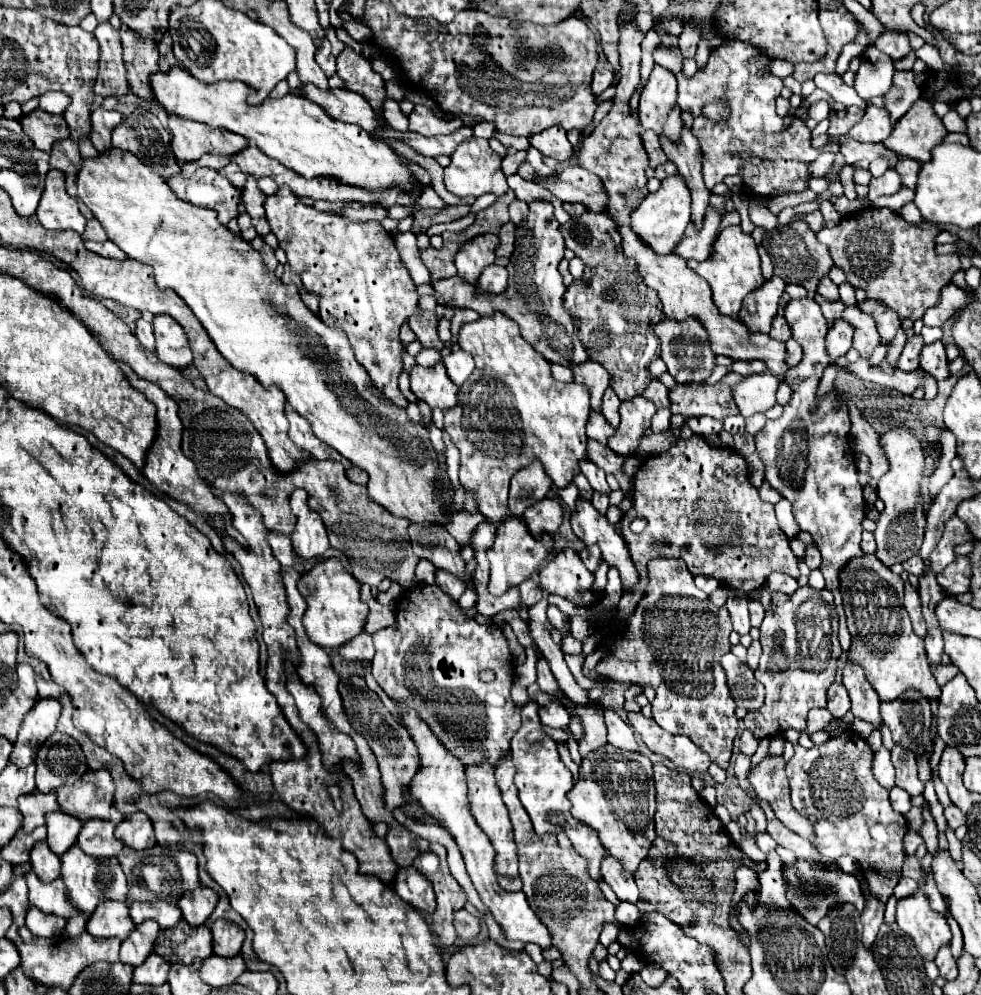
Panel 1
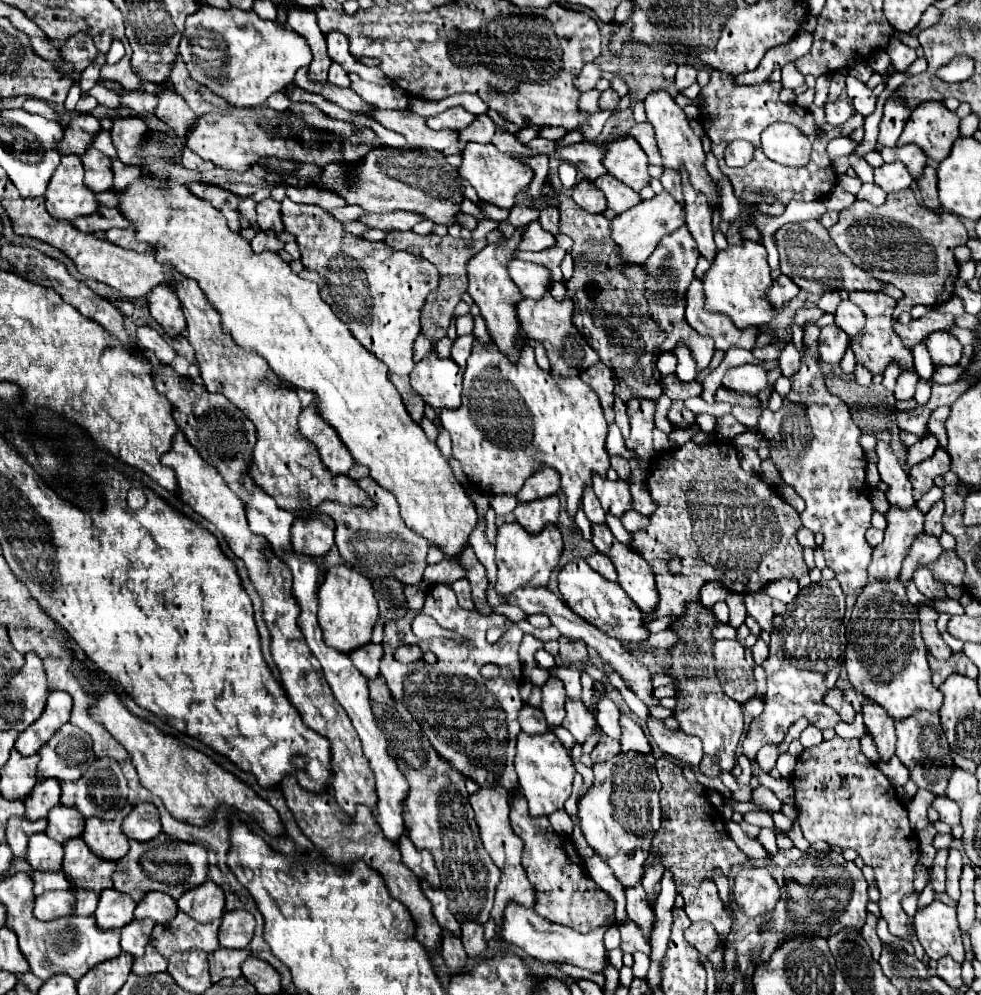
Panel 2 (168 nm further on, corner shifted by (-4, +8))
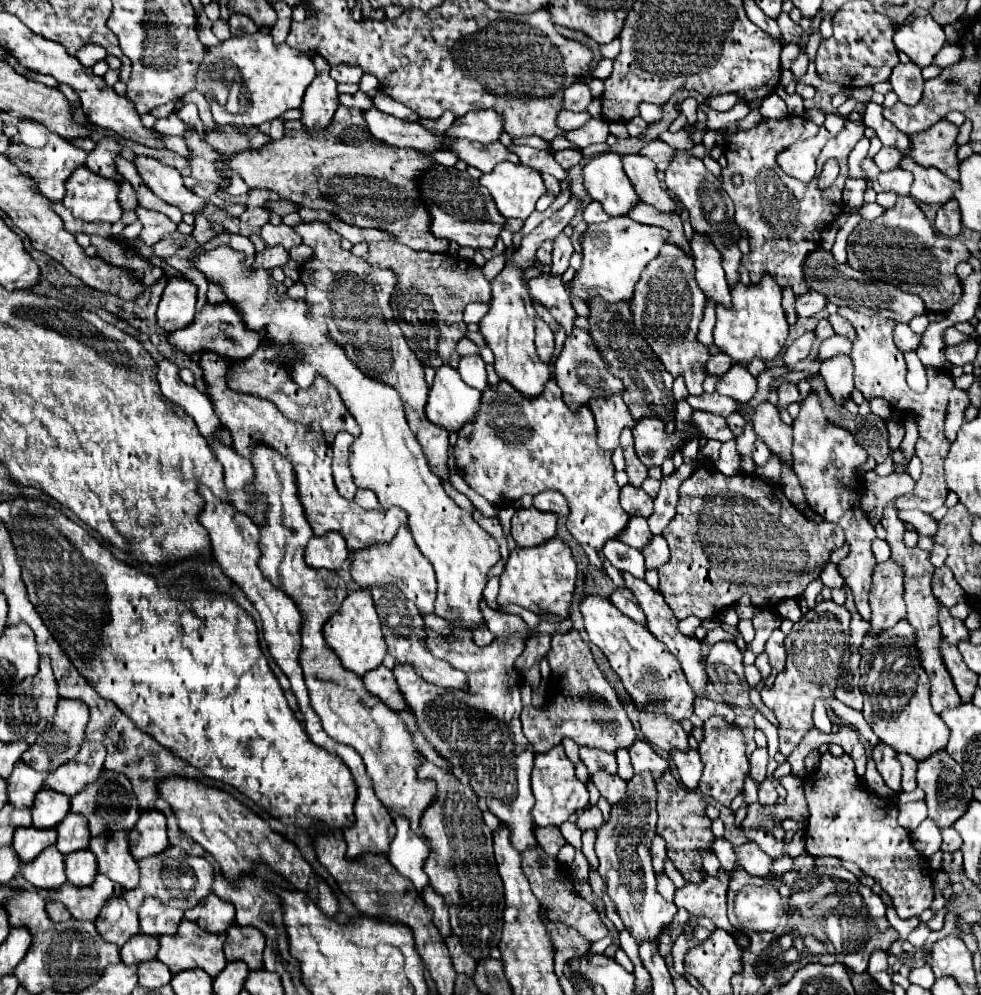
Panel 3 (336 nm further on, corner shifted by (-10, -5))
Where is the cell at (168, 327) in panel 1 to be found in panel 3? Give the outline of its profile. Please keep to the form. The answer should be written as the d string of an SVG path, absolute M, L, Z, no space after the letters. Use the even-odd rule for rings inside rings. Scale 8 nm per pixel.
M170 277L158 303L158 327L164 331L184 329L194 319L198 287L182 277Z

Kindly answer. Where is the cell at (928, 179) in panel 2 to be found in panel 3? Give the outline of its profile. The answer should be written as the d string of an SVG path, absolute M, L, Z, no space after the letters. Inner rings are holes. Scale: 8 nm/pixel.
M952 199L940 207L940 211L936 215L936 229L938 229L938 233L942 233L946 237L960 235L962 223L960 223L960 211L958 211L956 199Z

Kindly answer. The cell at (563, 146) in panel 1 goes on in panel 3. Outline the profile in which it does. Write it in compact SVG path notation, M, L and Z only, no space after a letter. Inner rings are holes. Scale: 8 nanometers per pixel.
M602 153L584 165L584 185L610 217L626 215L632 205L640 203L630 179L624 175L620 157L614 153Z

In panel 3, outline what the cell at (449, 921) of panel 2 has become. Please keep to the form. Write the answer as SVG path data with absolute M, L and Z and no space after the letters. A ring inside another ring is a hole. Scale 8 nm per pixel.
M452 935L452 937L448 939L446 947L448 947L448 951L450 951L454 969L456 969L458 973L464 973L464 975L472 977L472 975L474 975L474 969L476 969L476 963L468 957L468 953L464 953L464 949L460 947L460 941Z

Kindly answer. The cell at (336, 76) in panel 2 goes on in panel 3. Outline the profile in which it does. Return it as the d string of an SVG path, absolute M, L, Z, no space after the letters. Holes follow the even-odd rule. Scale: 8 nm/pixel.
M358 91L354 95L340 95L340 103L342 105L348 105L348 107L358 107L362 111L368 109L368 107L374 107L372 99L366 93L362 93L362 91Z

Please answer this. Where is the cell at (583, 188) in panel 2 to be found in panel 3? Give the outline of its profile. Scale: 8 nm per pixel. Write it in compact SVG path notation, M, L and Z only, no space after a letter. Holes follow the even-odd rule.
M592 201L590 205L586 205L582 215L584 215L584 221L586 223L600 223L600 221L606 221L608 219L608 215L604 213L604 209L600 207L598 201Z

